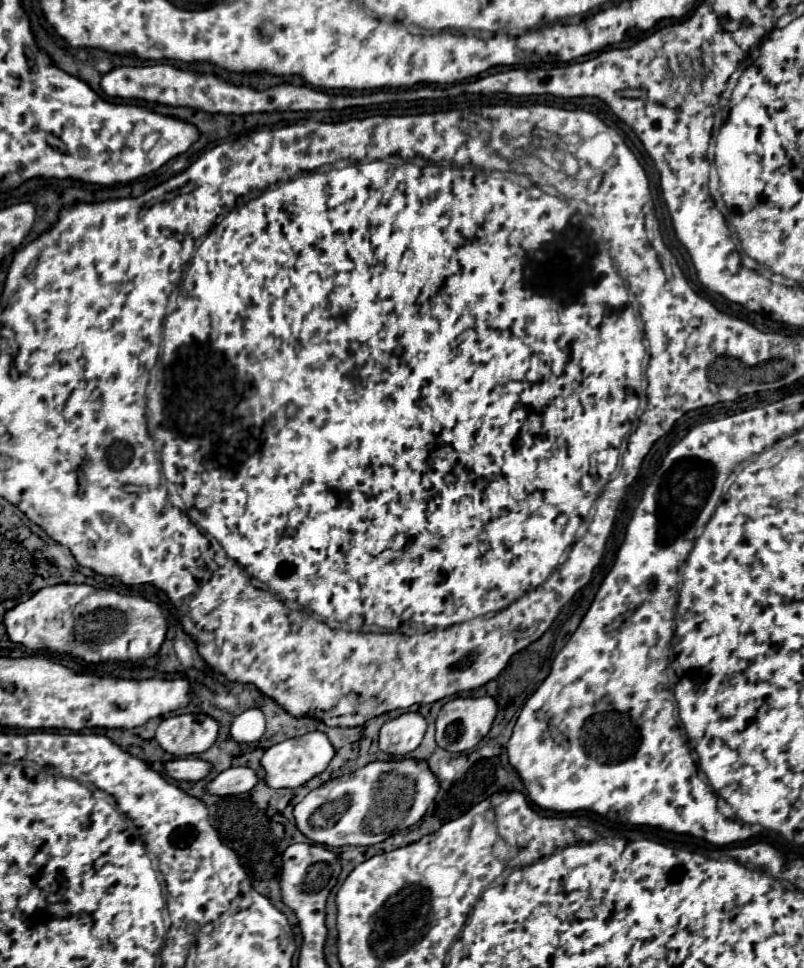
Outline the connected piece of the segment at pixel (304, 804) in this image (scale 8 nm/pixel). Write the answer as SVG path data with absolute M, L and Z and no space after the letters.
M403 757L399 761L373 761L361 767L351 775L343 775L323 783L321 787L313 789L301 803L295 805L293 815L301 833L311 839L313 843L327 845L327 847L343 847L343 845L375 845L385 841L397 831L413 827L425 815L429 803L439 793L439 779L429 769L427 761Z

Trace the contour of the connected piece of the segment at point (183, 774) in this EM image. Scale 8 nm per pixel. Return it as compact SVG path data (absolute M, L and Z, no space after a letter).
M185 757L185 759L169 761L165 769L167 769L167 775L177 781L199 781L211 773L213 765L199 757Z

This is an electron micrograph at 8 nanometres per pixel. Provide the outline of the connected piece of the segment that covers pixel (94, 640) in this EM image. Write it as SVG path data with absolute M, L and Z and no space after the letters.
M69 583L45 587L37 591L29 601L9 609L5 613L5 627L13 643L21 643L31 651L49 649L55 653L69 653L73 657L85 659L87 663L147 659L157 653L167 633L167 621L157 603L147 601L141 595L121 595L113 589L95 589L91 585L69 585Z

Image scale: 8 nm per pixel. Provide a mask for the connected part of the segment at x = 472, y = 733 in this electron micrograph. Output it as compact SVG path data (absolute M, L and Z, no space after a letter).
M483 695L483 697L455 697L455 699L447 701L437 715L437 745L451 751L451 753L461 753L461 751L467 751L467 749L475 747L493 727L497 711L499 711L499 705L489 695Z

